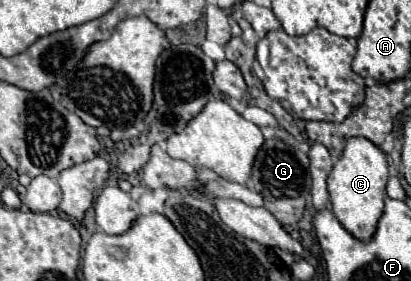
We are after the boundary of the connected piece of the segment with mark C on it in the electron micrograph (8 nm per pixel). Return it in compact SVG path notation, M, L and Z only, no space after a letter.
M357 136L347 140L341 158L327 178L331 210L355 238L371 238L371 234L375 232L375 222L379 222L383 214L383 202L387 198L385 186L389 178L387 164L387 154L377 144L363 136Z

